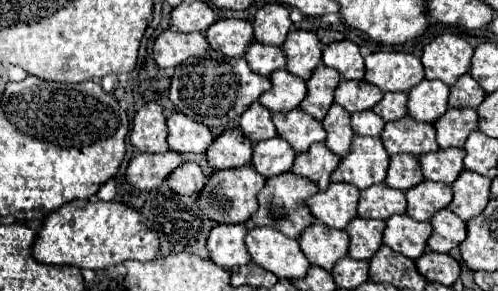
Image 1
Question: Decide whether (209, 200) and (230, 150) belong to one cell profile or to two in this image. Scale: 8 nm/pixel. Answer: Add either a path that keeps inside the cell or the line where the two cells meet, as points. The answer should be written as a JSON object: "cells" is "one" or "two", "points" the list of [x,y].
{"cells":"two","points":[[216,170],[233,169],[238,167],[244,167],[244,165],[251,164]]}

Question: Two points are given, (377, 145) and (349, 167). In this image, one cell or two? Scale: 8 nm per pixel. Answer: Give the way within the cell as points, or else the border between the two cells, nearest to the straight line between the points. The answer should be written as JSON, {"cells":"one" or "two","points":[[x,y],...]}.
{"cells":"one","points":[[371,157]]}

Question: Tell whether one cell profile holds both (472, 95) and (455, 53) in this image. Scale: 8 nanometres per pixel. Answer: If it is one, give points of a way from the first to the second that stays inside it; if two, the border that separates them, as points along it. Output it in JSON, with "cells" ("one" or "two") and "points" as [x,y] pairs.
{"cells":"two","points":[[450,87],[453,84],[456,84],[456,81],[462,75],[469,74]]}

